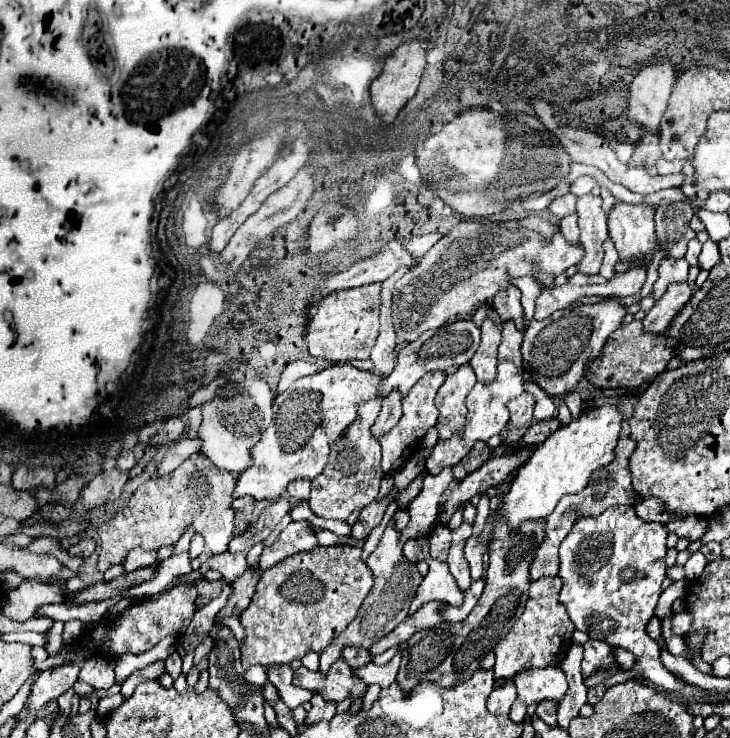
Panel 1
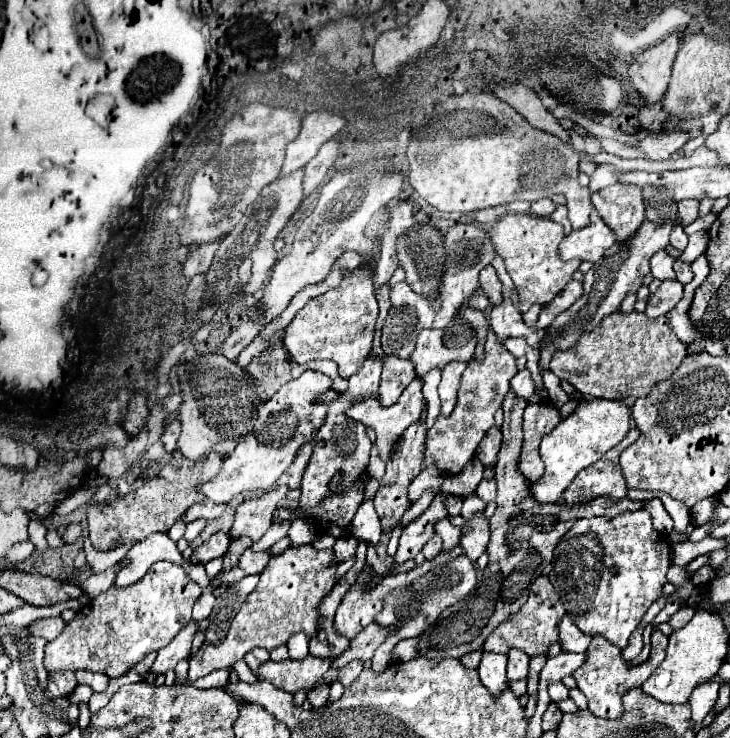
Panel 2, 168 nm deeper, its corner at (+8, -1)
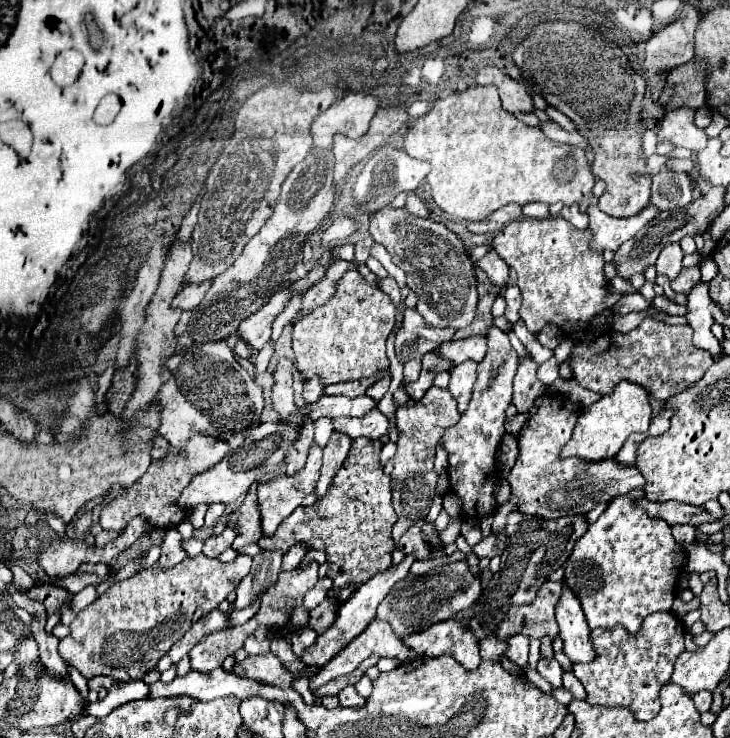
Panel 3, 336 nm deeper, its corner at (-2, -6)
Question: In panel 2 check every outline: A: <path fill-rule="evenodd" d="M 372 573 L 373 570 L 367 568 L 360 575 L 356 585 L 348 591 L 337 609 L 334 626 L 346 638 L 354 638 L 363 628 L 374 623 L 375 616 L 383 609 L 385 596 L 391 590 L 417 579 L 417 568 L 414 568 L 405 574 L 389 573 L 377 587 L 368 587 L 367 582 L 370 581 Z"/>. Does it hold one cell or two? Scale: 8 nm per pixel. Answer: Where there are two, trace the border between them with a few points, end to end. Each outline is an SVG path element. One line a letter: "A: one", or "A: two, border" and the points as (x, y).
A: one

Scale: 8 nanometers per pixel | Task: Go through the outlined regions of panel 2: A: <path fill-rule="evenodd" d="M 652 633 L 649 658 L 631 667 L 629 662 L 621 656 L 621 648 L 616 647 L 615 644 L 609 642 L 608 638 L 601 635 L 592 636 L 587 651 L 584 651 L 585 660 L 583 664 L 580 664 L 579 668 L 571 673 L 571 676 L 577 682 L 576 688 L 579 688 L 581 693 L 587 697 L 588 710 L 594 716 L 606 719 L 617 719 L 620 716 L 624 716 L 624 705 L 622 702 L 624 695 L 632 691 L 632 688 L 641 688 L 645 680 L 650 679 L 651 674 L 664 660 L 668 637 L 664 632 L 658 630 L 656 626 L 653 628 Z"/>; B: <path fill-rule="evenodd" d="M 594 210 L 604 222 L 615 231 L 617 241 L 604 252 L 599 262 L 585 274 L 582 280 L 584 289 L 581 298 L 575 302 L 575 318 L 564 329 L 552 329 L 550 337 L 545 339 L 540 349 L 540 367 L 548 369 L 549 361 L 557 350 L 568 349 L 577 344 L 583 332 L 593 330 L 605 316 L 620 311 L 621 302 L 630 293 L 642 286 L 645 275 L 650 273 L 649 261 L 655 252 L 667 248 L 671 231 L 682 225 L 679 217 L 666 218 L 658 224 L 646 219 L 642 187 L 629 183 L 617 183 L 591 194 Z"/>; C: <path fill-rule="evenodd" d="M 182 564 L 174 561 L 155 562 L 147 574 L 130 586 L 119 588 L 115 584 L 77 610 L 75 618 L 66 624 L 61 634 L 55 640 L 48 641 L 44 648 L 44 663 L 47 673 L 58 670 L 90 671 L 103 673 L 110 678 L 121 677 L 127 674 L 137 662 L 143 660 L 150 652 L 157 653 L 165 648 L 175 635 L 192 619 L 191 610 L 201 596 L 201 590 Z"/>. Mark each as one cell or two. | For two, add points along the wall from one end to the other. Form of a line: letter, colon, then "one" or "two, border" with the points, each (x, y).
A: one
B: two, border (646, 219), (626, 239), (617, 240)
C: one

